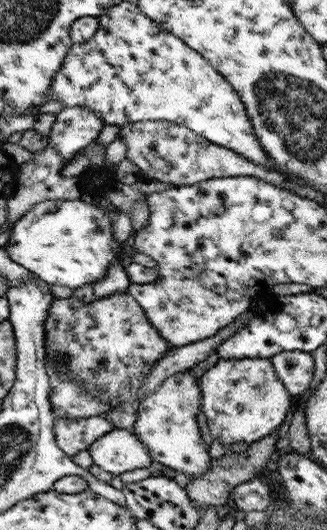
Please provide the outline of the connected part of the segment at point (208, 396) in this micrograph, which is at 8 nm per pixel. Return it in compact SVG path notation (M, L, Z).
M269 358L217 360L211 369L203 373L198 385L210 436L219 439L225 447L235 441L249 445L276 430L288 417L290 395L275 376Z

